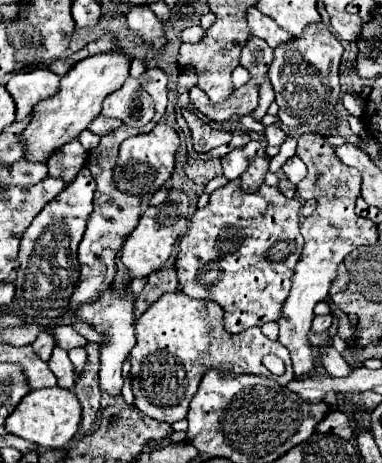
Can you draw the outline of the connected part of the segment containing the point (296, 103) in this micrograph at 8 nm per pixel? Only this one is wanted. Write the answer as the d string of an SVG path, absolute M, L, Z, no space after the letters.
M324 22L308 24L300 38L292 38L274 50L268 78L276 92L276 102L280 106L278 118L282 124L318 124L334 112L336 102L340 100L338 74L342 52L340 40Z

